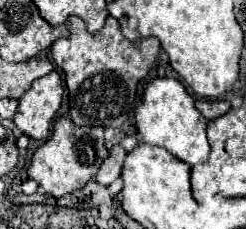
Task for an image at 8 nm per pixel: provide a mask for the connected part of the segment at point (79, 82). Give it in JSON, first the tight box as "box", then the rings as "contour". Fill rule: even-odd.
{"box":[51,16,161,126],"contour":[[[71,16],[69,30],[69,38],[59,38],[51,46],[51,56],[65,72],[71,120],[77,126],[123,126],[135,114],[135,108],[141,100],[139,88],[149,78],[149,72],[155,66],[161,50],[159,40],[145,38],[131,42],[123,38],[119,22],[113,16],[107,16],[107,24],[97,34],[87,32],[85,22],[77,16]]]}

